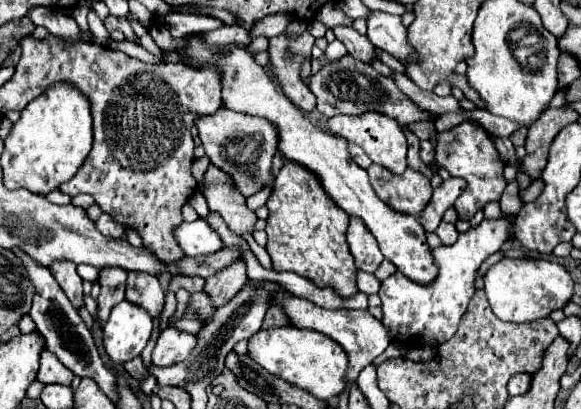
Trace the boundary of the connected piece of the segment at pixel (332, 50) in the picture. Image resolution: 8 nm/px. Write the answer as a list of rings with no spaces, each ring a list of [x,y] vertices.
[[[333,40],[333,42],[327,46],[327,50],[325,50],[325,56],[327,56],[329,60],[343,58],[345,54],[347,54],[347,48],[345,48],[345,44],[343,44],[341,40]]]

